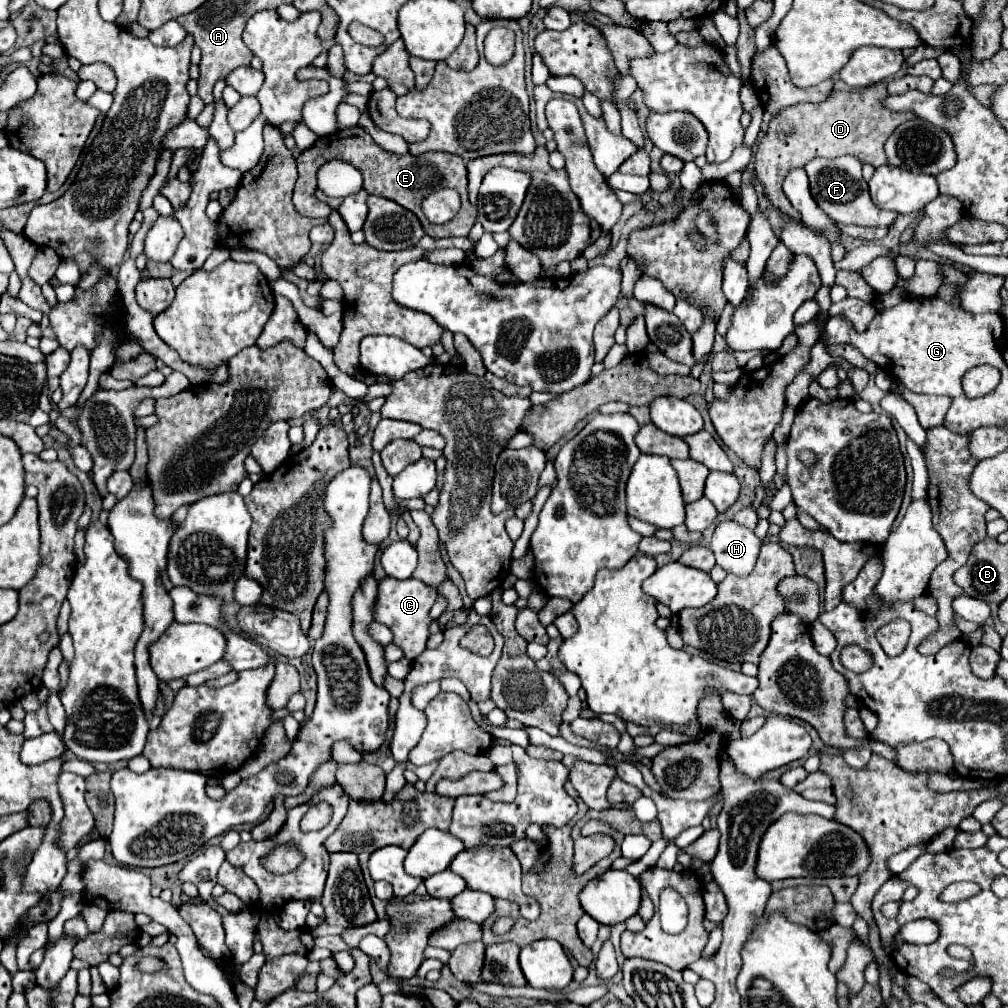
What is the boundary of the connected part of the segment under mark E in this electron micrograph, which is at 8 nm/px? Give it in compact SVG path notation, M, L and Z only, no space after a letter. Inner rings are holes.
M346 128L346 130L338 130L336 134L330 136L322 136L316 140L314 146L310 146L308 150L304 150L296 162L298 162L298 182L294 186L294 206L302 216L318 216L318 218L328 218L330 214L330 206L319 201L314 192L317 190L316 172L320 170L320 166L324 166L328 160L344 160L348 164L352 164L354 168L358 168L362 172L364 178L364 190L368 194L378 194L384 198L390 198L394 202L398 202L400 206L404 206L406 210L412 210L418 220L424 226L424 232L432 238L446 238L446 236L468 236L470 228L476 224L476 206L468 200L468 180L466 180L466 162L450 152L426 152L422 156L412 156L412 154L390 154L386 150L382 150L380 146L374 144L374 140L370 138L370 134L360 128ZM442 188L454 188L460 192L462 196L462 208L456 214L454 220L446 222L446 224L430 224L424 218L424 212L420 210L420 202L424 200L426 194L430 194L432 190L442 190Z

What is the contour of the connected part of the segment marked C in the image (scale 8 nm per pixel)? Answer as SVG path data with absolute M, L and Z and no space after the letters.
M384 578L378 586L378 600L376 600L376 620L392 628L394 632L394 644L398 644L404 650L404 656L408 660L414 660L426 650L428 640L428 628L432 624L430 608L436 600L436 588L424 584L422 580L408 578L408 580L394 580Z

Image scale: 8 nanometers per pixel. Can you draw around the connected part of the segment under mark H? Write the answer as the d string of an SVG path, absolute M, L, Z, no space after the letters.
M734 520L718 524L710 542L716 564L736 576L748 576L754 570L760 546L762 542L756 534Z

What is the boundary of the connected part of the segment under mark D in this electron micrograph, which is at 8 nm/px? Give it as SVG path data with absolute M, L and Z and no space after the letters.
M878 82L862 90L832 90L832 94L828 94L828 98L820 104L794 104L776 114L770 120L768 132L758 142L756 150L756 176L770 204L778 210L792 210L792 204L782 194L782 180L786 178L788 170L804 168L808 160L814 160L818 156L836 158L852 154L862 164L870 164L874 168L884 166L884 142L888 140L892 130L896 130L896 126L916 116L914 112L888 110L886 106L882 106L886 98L886 82Z

